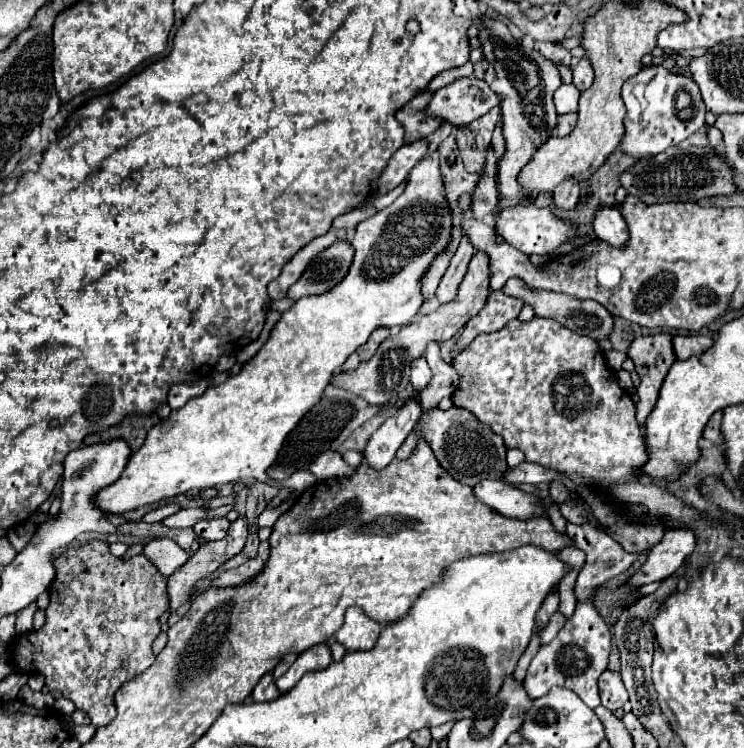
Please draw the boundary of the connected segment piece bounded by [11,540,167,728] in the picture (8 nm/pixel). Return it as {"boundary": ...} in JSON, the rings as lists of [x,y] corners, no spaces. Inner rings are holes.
{"boundary":[[[91,540],[83,548],[65,550],[59,558],[55,558],[55,568],[57,576],[49,586],[51,602],[45,610],[47,622],[37,632],[13,638],[13,662],[25,672],[41,672],[51,692],[59,692],[61,696],[69,698],[79,710],[89,714],[93,726],[103,728],[117,714],[113,704],[117,688],[145,672],[155,662],[151,644],[161,632],[159,616],[167,610],[167,580],[143,554],[131,560],[121,560],[111,556],[109,546],[99,540]]]}

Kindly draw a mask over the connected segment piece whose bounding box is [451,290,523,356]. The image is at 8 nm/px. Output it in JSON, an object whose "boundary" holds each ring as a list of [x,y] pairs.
{"boundary":[[[503,290],[491,292],[485,308],[467,322],[451,356],[455,356],[459,350],[463,350],[463,346],[467,346],[467,342],[471,342],[471,338],[475,338],[477,334],[495,332],[501,326],[505,326],[509,320],[513,320],[521,312],[521,308],[523,308],[523,302],[519,298],[507,296]]]}

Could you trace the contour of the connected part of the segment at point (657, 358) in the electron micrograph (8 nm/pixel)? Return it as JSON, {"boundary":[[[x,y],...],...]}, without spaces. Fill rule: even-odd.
{"boundary":[[[661,332],[653,336],[635,338],[629,348],[629,356],[635,362],[635,372],[641,378],[641,384],[637,388],[637,422],[643,428],[647,414],[657,402],[657,392],[667,376],[667,370],[677,360],[671,334]]]}

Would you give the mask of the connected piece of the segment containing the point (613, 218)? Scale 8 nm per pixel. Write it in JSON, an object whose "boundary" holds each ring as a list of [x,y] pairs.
{"boundary":[[[601,206],[593,216],[593,232],[611,246],[623,246],[629,238],[627,224],[615,206]]]}

